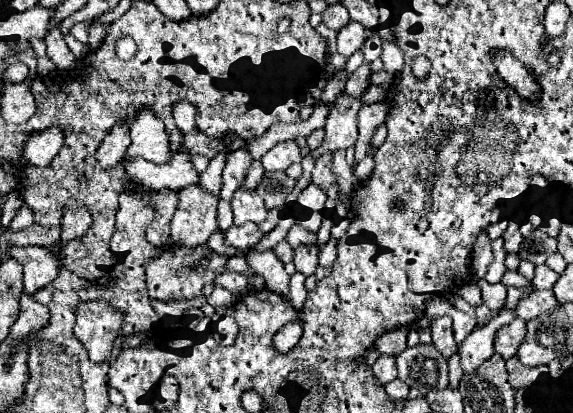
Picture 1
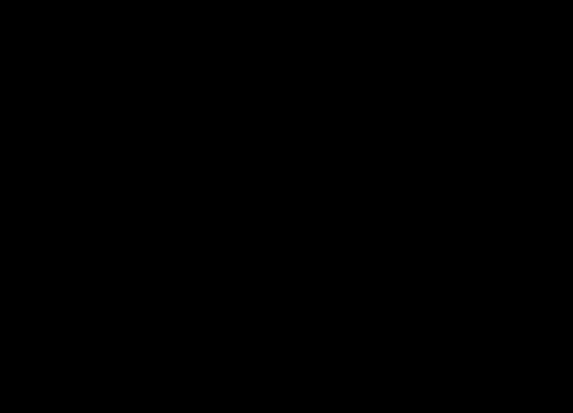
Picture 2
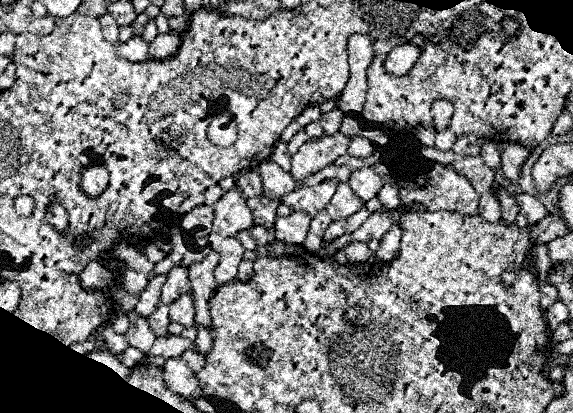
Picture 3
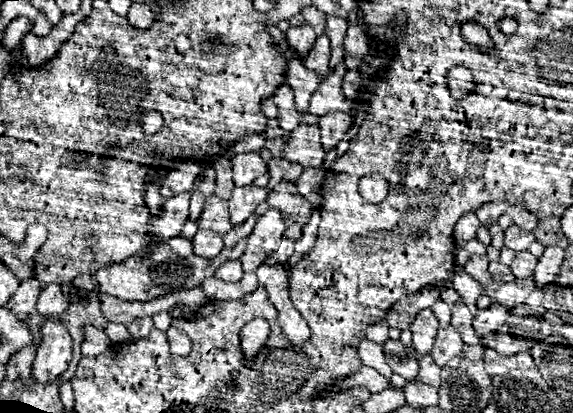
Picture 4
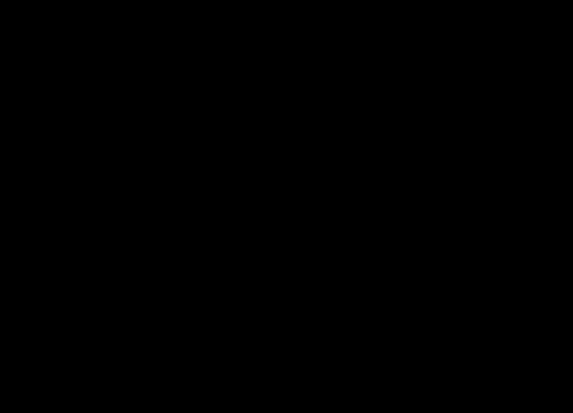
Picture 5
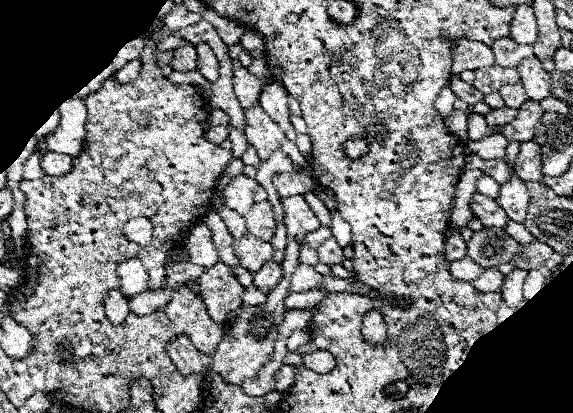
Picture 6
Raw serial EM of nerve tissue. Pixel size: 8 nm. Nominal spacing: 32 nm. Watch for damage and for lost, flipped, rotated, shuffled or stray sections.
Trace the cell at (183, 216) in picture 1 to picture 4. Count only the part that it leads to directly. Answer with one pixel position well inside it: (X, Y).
(175, 211)

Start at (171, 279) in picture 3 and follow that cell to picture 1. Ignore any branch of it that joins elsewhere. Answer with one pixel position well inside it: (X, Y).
(351, 39)

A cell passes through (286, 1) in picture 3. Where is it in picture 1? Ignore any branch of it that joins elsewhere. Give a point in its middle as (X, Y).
(396, 342)

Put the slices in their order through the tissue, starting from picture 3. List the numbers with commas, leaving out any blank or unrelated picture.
3, 4, 6, 1

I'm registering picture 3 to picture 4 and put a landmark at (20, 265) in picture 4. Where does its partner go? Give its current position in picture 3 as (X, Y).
(537, 258)

